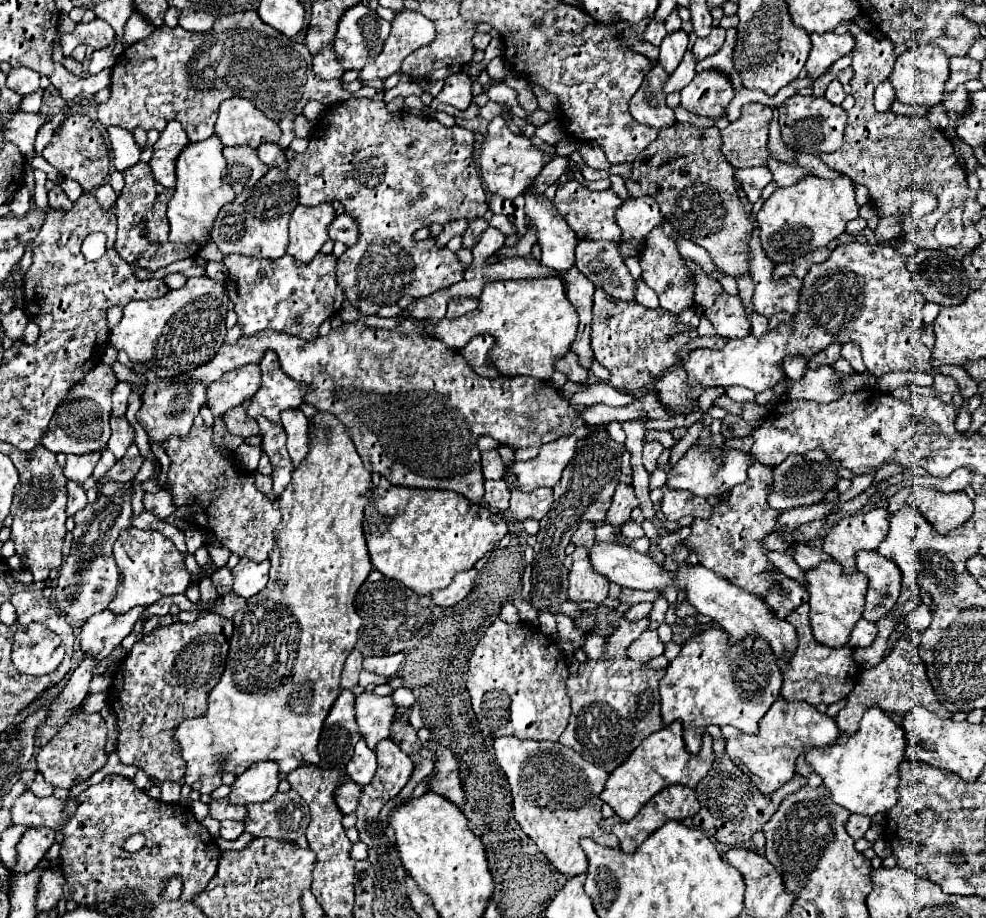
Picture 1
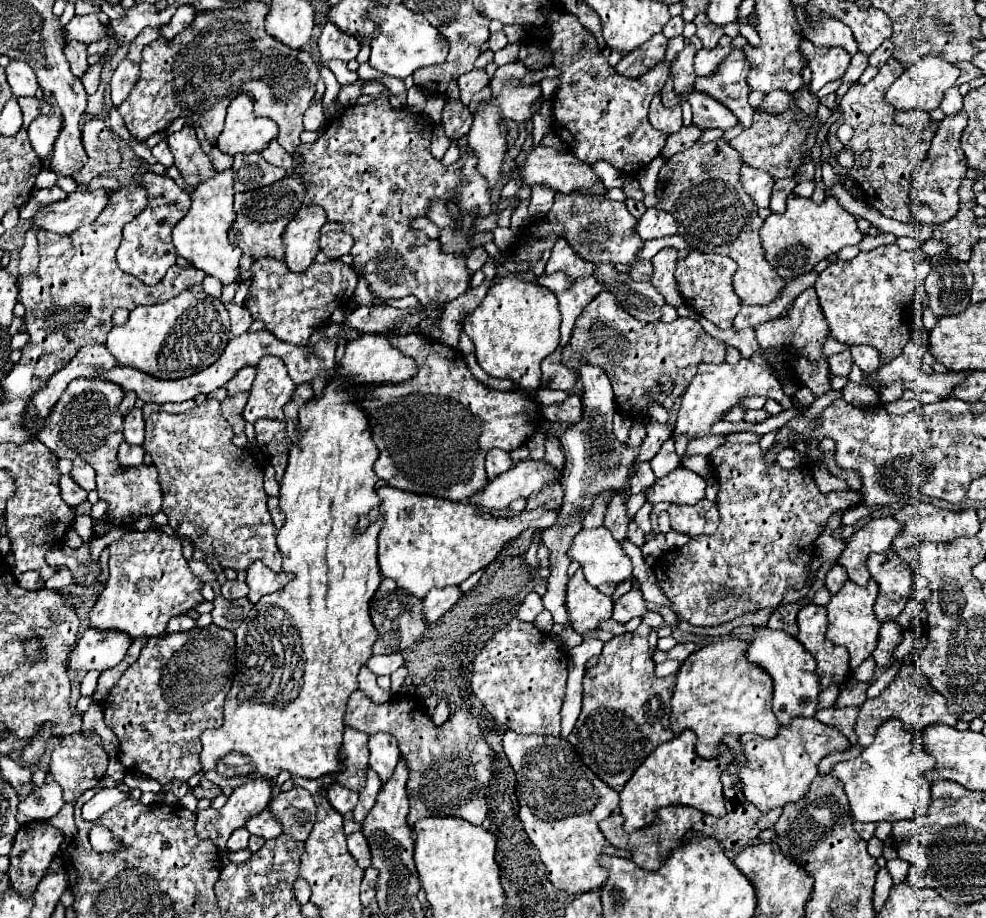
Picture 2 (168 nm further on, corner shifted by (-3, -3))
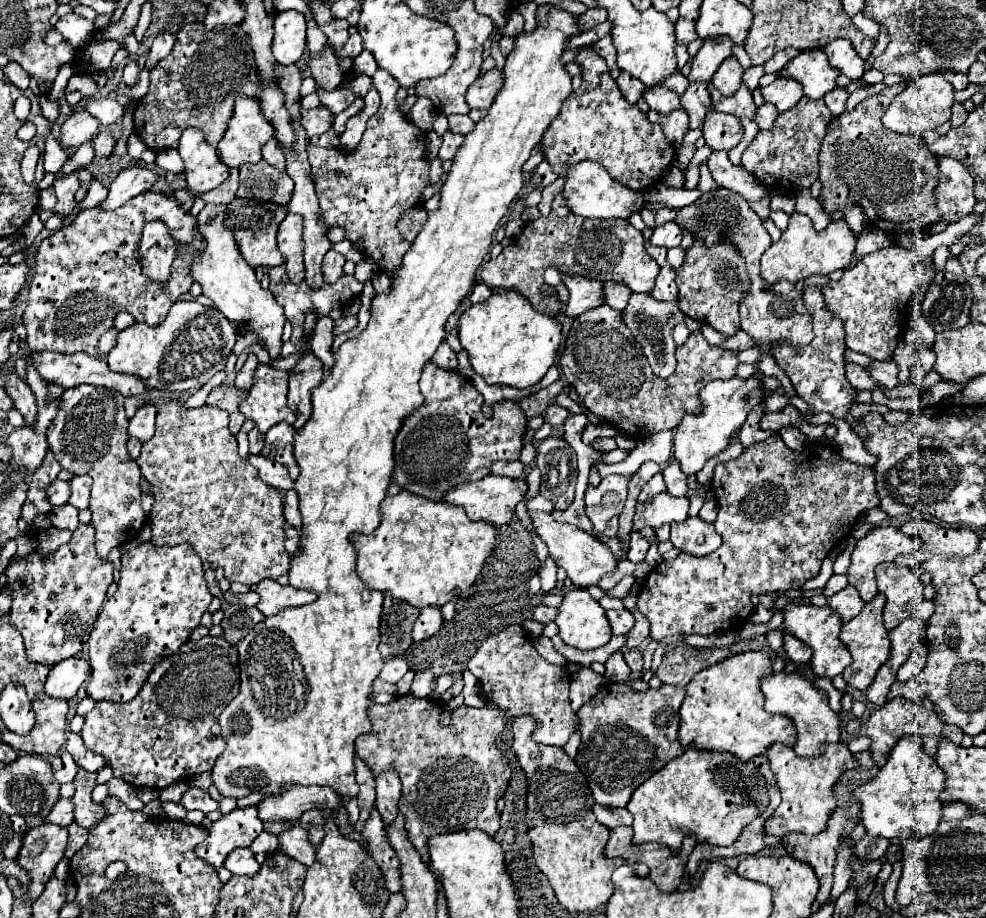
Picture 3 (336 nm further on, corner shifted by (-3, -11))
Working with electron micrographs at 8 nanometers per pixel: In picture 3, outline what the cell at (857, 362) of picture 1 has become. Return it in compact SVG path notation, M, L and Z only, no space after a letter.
M872 360L866 366L870 378L874 378L878 384L886 386L886 388L894 388L898 384L898 366L890 360L890 362L876 362Z

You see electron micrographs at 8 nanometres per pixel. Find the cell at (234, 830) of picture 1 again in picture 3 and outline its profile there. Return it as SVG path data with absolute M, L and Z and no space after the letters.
M238 848L238 850L232 850L224 862L224 866L232 872L232 874L246 874L246 876L252 876L260 870L260 864L256 862L254 854L250 848Z

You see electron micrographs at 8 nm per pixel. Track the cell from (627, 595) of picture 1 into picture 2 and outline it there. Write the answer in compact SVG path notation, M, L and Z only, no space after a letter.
M632 588L630 592L626 592L618 600L614 600L614 614L612 614L612 618L616 622L620 622L620 624L626 624L630 618L642 616L644 612L646 612L646 606L644 606L642 592L640 592L640 588Z

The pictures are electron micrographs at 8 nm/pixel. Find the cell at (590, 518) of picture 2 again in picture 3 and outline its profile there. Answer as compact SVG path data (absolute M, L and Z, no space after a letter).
M606 476L596 488L588 486L584 496L586 516L590 518L596 534L602 536L608 520L622 512L626 490L628 490L628 478L624 476Z

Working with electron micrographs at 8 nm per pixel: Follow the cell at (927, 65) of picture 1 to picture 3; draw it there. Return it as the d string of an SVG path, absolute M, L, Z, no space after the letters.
M940 72L924 74L916 80L912 80L888 106L886 114L882 116L882 122L888 130L898 134L910 134L910 136L922 136L926 130L934 130L936 126L950 120L950 106L954 104L954 88Z

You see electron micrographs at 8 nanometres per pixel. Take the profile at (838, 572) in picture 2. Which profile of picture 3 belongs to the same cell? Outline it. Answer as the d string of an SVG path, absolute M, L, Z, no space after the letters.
M850 584L846 588L842 588L840 592L836 592L834 596L830 596L828 602L830 602L832 610L836 610L840 614L842 622L848 622L850 618L854 618L854 614L858 614L864 606L858 590Z

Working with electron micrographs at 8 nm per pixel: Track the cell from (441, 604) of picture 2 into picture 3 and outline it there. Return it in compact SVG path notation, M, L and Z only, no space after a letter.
M426 606L426 608L422 608L420 616L418 616L416 624L414 624L414 630L412 630L412 638L418 642L418 640L434 636L440 630L442 622L444 622L442 610L438 606Z

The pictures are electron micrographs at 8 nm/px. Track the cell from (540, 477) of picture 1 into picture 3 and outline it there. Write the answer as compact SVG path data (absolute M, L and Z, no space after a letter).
M488 474L486 478L482 478L478 482L466 482L462 486L456 486L454 490L450 490L446 494L444 502L454 504L454 506L462 506L466 516L472 520L486 520L490 524L508 524L514 516L516 504L526 498L526 492L528 492L528 482L522 478L510 480L510 478Z

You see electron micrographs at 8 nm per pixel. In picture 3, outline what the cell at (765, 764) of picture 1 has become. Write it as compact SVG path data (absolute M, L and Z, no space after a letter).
M826 742L826 746L822 746L822 754L814 756L814 758L798 756L792 746L772 744L772 746L768 746L766 758L768 758L770 770L772 770L774 778L776 778L776 786L778 786L780 796L782 796L780 806L764 822L766 834L774 834L774 836L782 838L788 832L816 834L816 832L824 830L826 820L828 820L830 812L836 806L836 800L832 798L834 782L838 780L838 776L844 770L856 768L856 758L846 748L846 744L844 742L834 742L834 744Z

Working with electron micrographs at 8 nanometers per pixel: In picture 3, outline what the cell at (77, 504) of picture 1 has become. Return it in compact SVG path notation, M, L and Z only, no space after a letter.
M54 480L54 482L50 484L50 490L48 490L48 498L50 498L50 504L52 504L52 506L62 506L62 504L68 504L68 498L70 498L68 482L62 482L62 480Z

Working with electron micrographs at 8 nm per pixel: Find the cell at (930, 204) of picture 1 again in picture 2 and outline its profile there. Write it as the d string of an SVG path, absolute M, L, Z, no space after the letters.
M960 110L954 116L946 116L940 126L936 136L932 138L930 150L922 166L914 172L912 176L912 202L914 202L914 220L916 224L942 224L950 218L956 216L960 208L960 198L958 198L958 188L962 186L962 180L966 178L966 156L962 154L960 148L960 134L966 128L966 112Z

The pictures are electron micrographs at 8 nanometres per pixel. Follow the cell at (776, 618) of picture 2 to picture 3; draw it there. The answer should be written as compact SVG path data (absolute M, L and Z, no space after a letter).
M784 632L784 652L796 664L808 664L810 662L810 648L804 642L800 642L798 638L790 636L788 632Z

